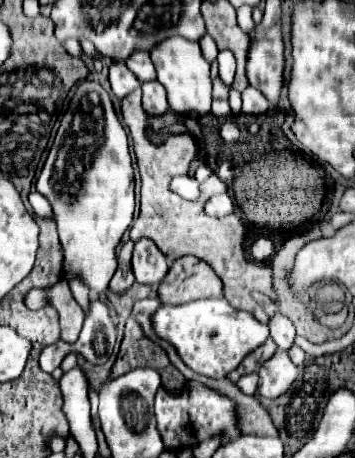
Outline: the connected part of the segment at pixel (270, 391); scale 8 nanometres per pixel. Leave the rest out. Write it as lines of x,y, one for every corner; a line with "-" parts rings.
277,351
271,359
267,359
259,369
259,387
257,395
265,399
277,399
289,391
297,377
297,367
289,359
285,351

